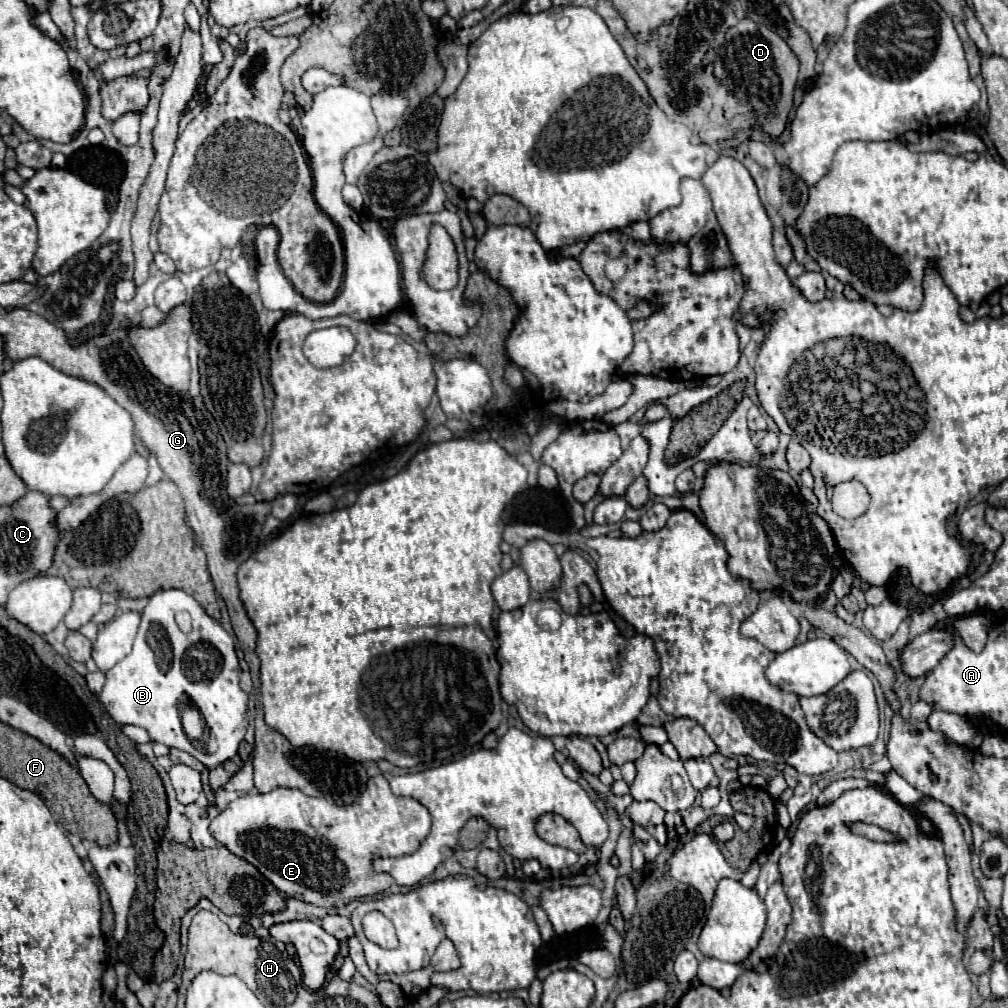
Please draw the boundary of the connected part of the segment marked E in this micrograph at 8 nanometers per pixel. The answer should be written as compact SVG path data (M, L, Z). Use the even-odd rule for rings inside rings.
M381 774L367 782L363 796L351 806L335 806L325 798L313 798L293 788L275 788L267 794L239 796L209 824L209 832L219 844L253 864L279 892L323 908L345 906L351 900L385 892L393 884L393 878L389 874L375 874L371 870L371 858L413 854L427 838L429 828L429 810L413 798L395 796Z

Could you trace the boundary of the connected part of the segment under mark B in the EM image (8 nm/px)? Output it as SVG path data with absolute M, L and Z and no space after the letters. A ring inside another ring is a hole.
M159 590L149 598L141 612L141 624L131 654L105 672L107 682L99 694L99 700L117 724L141 726L149 732L153 742L183 750L211 770L237 754L249 726L249 696L239 686L239 672L241 668L235 654L235 642L227 630L213 620L187 592ZM175 616L189 616L189 626L181 628ZM185 670L193 670L193 674L185 678ZM205 680L219 680L219 702L215 702L215 706L199 706L205 702L205 698L215 698L213 688L209 688ZM187 702L199 710L215 712L215 718L211 714L209 720L205 720L205 728L199 738L189 738L185 734L181 714L187 708ZM209 732L217 736L215 740L219 740L219 746L207 746Z

